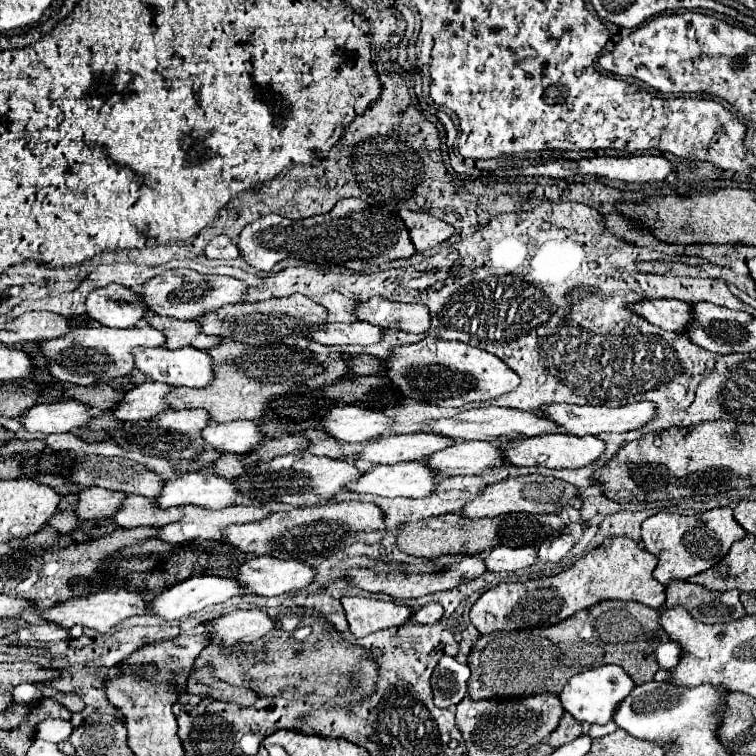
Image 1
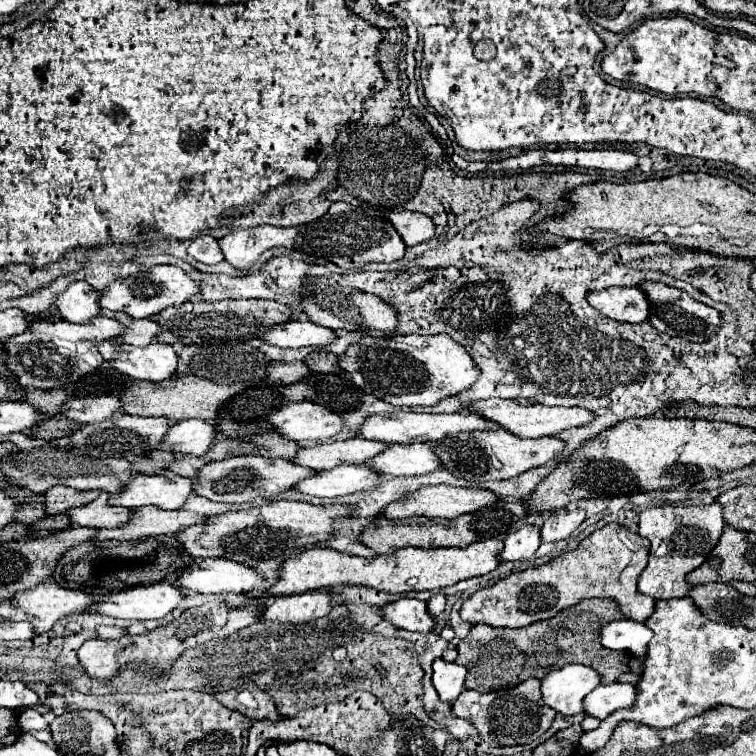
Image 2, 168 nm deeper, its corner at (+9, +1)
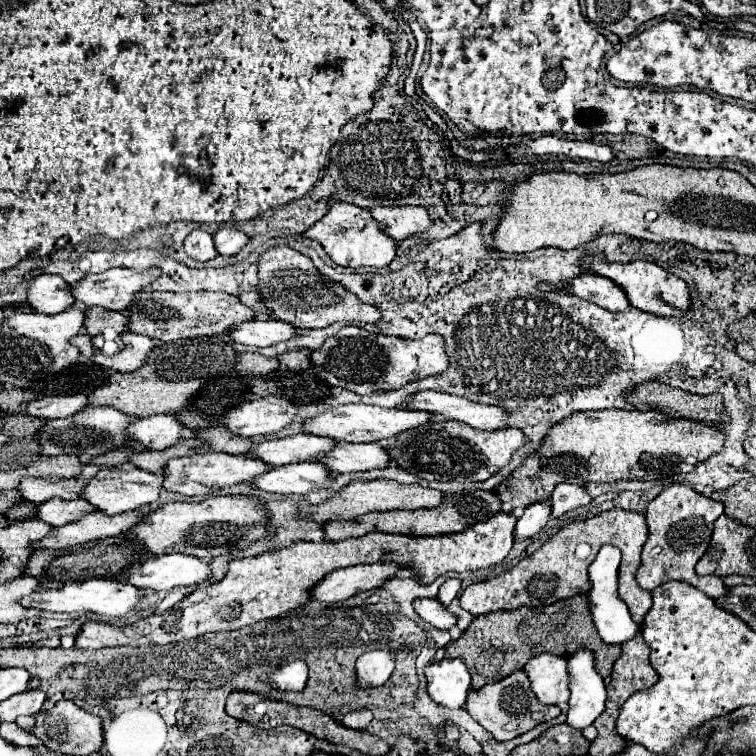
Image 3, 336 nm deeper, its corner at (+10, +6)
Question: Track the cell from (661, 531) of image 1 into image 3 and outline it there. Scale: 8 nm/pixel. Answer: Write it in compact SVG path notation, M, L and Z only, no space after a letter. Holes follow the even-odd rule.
M672 484L664 488L646 508L646 524L648 524L650 536L648 536L648 542L644 544L642 564L636 572L636 580L640 588L652 592L664 582L680 580L680 582L688 582L690 586L696 586L710 598L718 598L726 594L726 586L722 584L722 578L698 576L694 572L694 566L700 560L700 554L704 554L710 544L714 522L722 514L724 514L724 506L720 502L690 490L690 486Z

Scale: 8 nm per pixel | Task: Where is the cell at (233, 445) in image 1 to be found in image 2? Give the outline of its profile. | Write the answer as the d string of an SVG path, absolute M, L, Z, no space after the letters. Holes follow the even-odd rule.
M185 419L175 421L169 431L165 433L165 441L161 441L161 449L173 453L191 453L191 455L205 455L209 445L215 441L217 427L209 421L201 419Z

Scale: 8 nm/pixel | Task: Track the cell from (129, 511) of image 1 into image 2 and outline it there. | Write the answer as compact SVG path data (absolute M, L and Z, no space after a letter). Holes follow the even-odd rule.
M101 493L95 501L91 501L85 507L73 507L67 511L71 525L91 527L91 529L125 525L129 513L131 509L109 505L109 493Z

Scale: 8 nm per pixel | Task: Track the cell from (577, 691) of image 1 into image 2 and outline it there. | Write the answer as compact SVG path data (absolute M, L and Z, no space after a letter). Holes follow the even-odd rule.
M565 665L549 671L541 679L541 695L545 705L561 715L583 717L583 699L599 685L597 671L585 665Z

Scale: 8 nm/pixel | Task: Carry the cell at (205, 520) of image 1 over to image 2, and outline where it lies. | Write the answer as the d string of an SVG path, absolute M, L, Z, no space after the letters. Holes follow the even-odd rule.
M145 507L145 509L133 509L133 517L129 517L127 525L115 527L115 529L99 529L93 539L105 541L105 539L143 539L143 537L157 537L157 535L173 535L179 529L185 529L195 523L203 523L205 517L189 511L163 511L157 507Z

